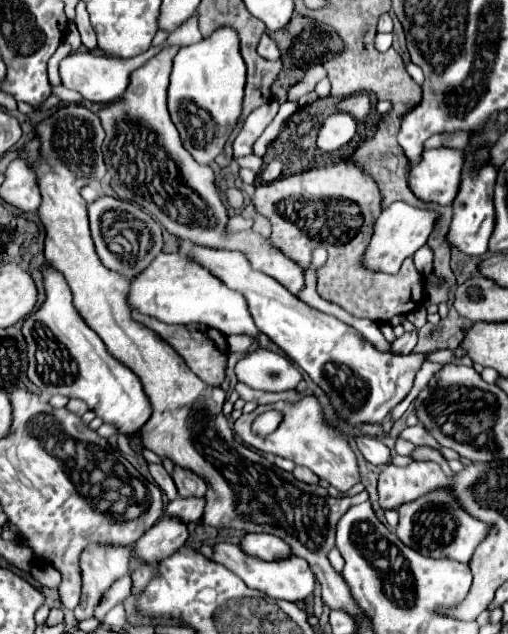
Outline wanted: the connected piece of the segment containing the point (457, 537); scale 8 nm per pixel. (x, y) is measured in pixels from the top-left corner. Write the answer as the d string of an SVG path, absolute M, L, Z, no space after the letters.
M449 488L433 490L413 502L407 502L405 506L399 506L397 536L403 544L411 546L423 556L455 558L459 562L469 562L475 548L487 538L489 532L491 532L491 526L467 514L461 502L455 498L455 494Z

